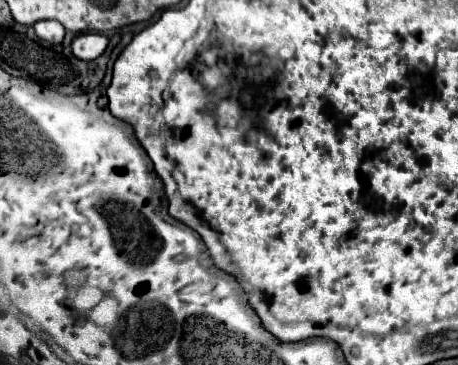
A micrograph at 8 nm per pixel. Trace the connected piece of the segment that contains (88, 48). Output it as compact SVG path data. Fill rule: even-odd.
M79 34L73 40L71 50L73 50L73 56L77 56L79 60L95 60L105 52L107 42L109 40L103 34Z

